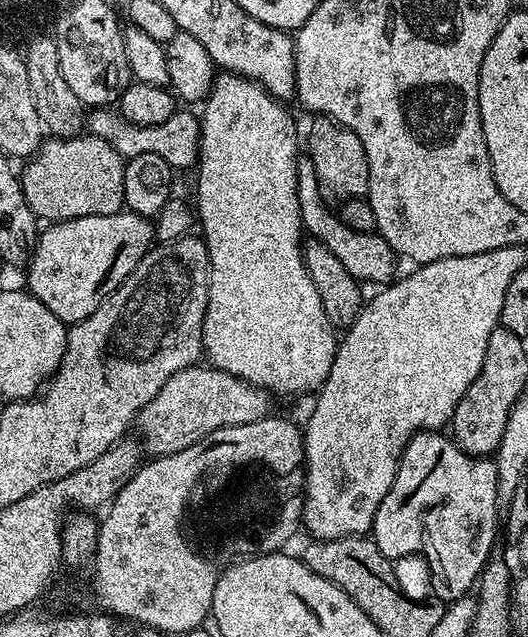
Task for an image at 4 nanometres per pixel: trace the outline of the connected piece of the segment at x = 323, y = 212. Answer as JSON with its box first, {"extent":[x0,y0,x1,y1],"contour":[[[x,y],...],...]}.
{"extent":[297,154,397,286],"contour":[[[306,154],[300,155],[297,162],[297,202],[306,235],[329,246],[329,250],[337,254],[345,270],[349,270],[349,274],[353,274],[355,280],[360,282],[372,280],[375,286],[386,286],[396,279],[397,253],[391,249],[389,242],[385,242],[385,238],[380,236],[378,231],[358,232],[345,226],[343,219],[333,211],[332,205],[325,199],[323,189],[319,187],[319,180],[313,170],[311,157]]]}

